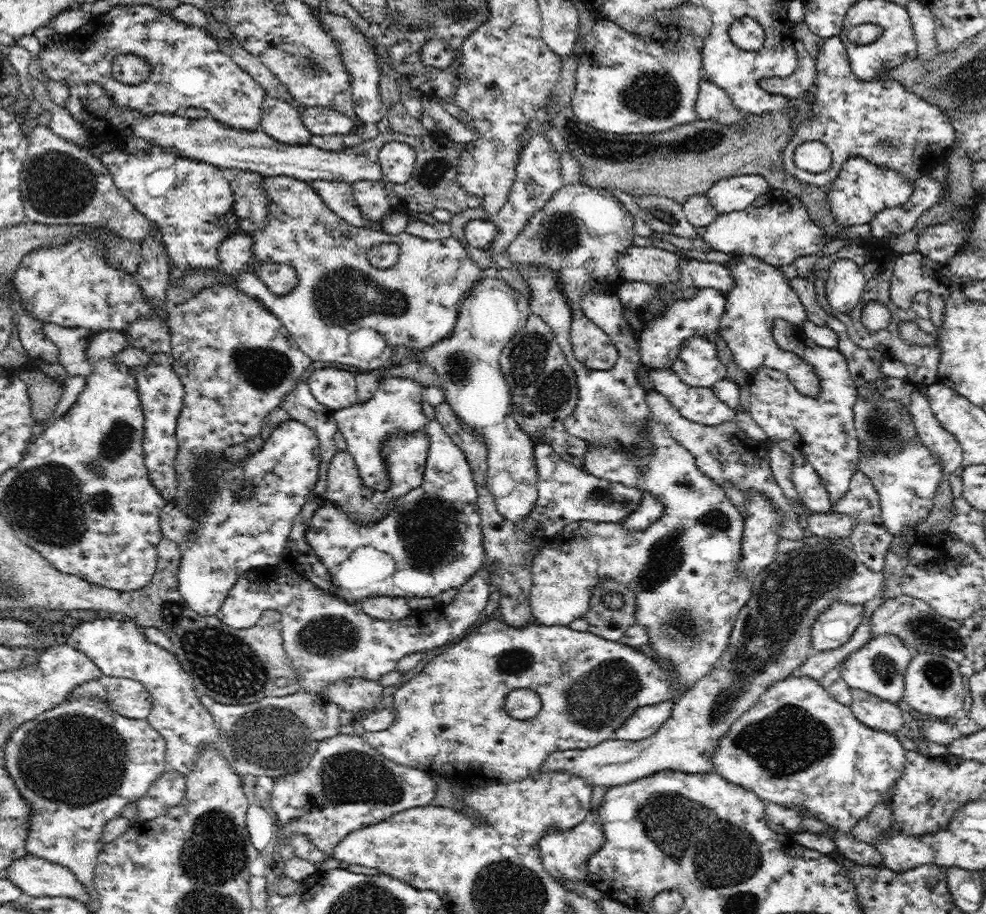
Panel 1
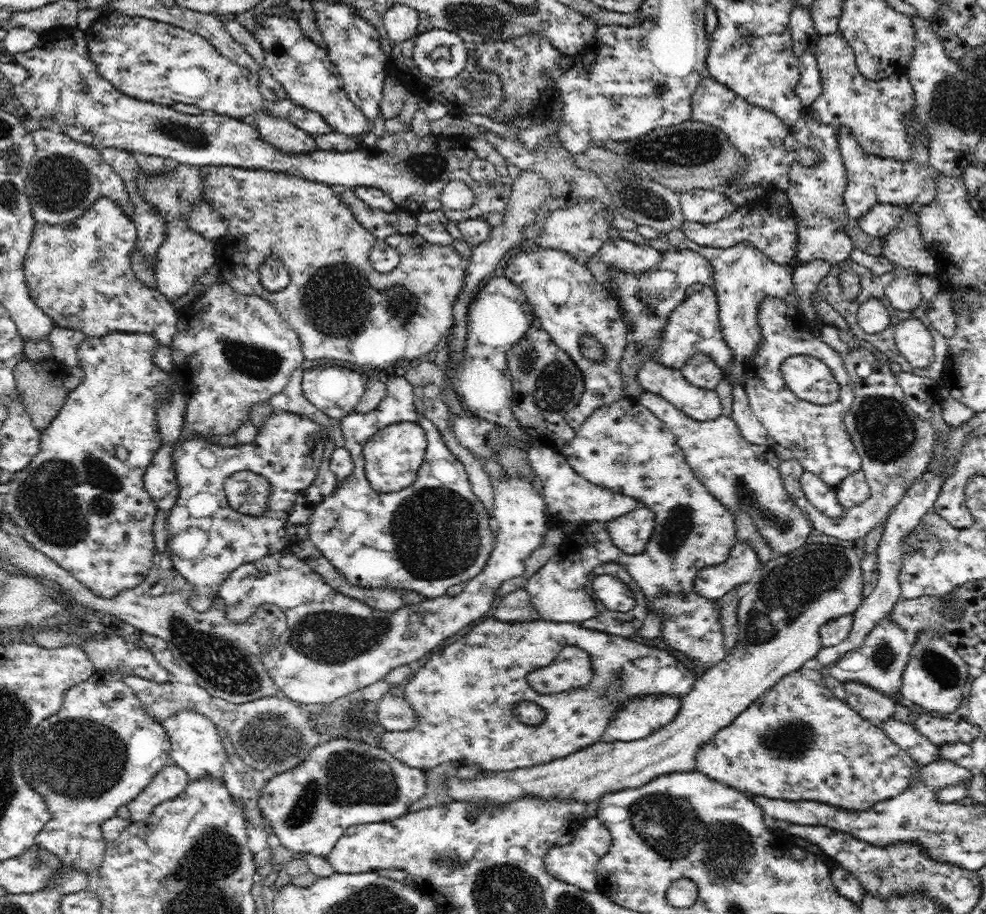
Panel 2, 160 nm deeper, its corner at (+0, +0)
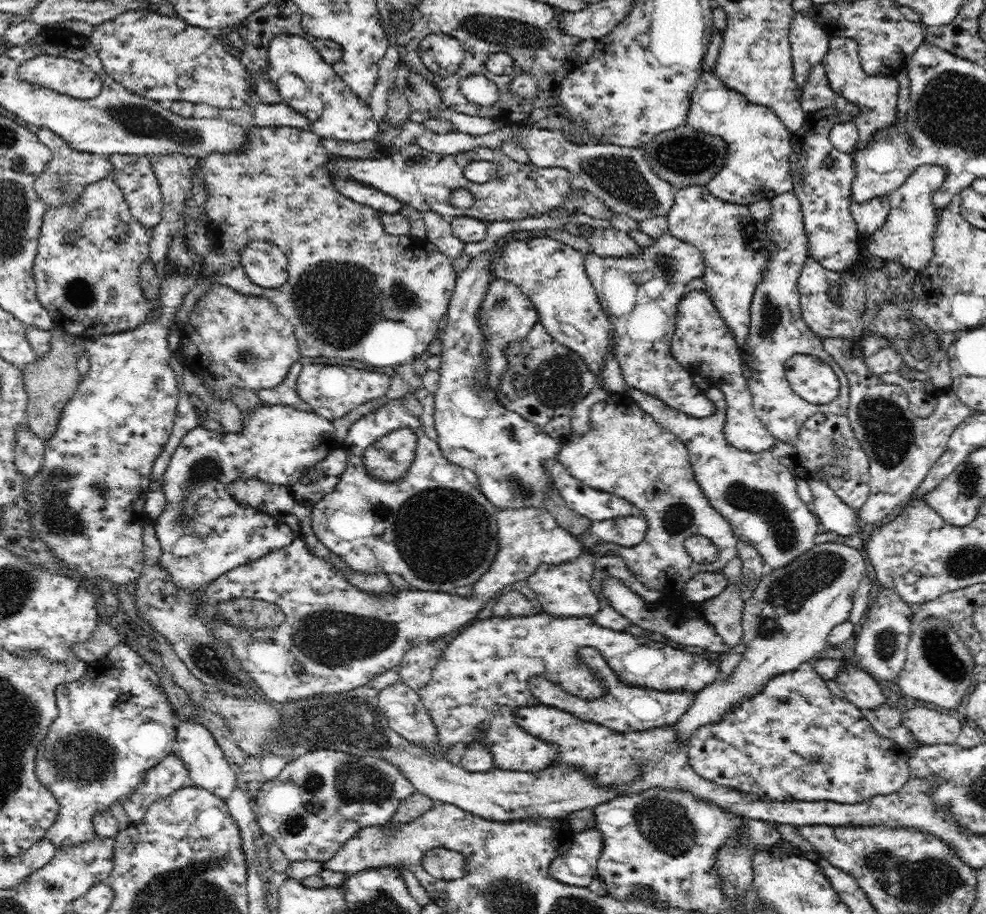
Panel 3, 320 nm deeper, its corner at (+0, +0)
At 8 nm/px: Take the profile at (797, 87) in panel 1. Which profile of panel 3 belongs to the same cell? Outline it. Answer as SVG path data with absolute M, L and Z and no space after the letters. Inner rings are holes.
M822 62L812 66L801 91L801 105L806 113L822 110L828 106L834 106L840 113L853 114L856 111L854 105L832 90Z

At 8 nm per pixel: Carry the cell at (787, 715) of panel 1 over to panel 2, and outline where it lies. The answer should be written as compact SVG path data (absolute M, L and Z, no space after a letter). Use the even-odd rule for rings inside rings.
M800 668L787 676L784 676L775 686L772 686L765 695L757 700L753 706L740 713L726 728L722 728L712 740L704 743L696 753L695 770L708 776L712 780L737 788L740 792L752 795L760 795L774 800L790 801L812 801L817 803L828 803L834 808L842 808L846 812L864 812L873 807L874 804L882 800L895 798L909 787L910 776L916 770L916 761L902 748L898 747L886 734L882 728L875 726L869 720L864 719L858 712L842 700L839 700L825 686L824 675L818 670L808 670Z

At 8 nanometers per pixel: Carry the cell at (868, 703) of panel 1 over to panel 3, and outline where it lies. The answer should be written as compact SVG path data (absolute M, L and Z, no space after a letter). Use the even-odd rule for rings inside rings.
M848 666L842 670L836 682L845 693L845 699L860 710L871 711L886 704L881 683L859 666Z

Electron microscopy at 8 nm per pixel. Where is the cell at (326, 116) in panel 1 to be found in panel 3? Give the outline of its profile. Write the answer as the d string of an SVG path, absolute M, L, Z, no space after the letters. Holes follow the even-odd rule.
M260 102L255 108L255 119L253 126L284 126L308 129L309 120L284 102L280 104L266 104Z

